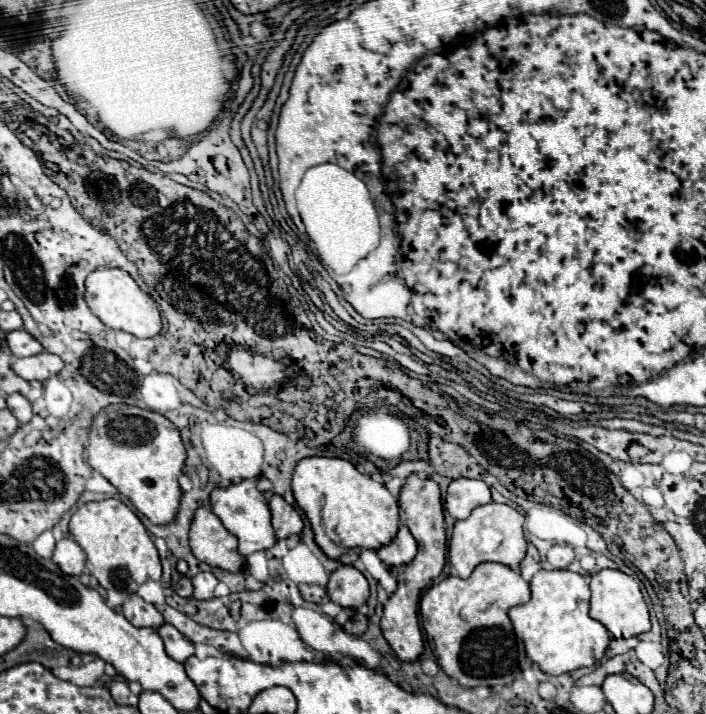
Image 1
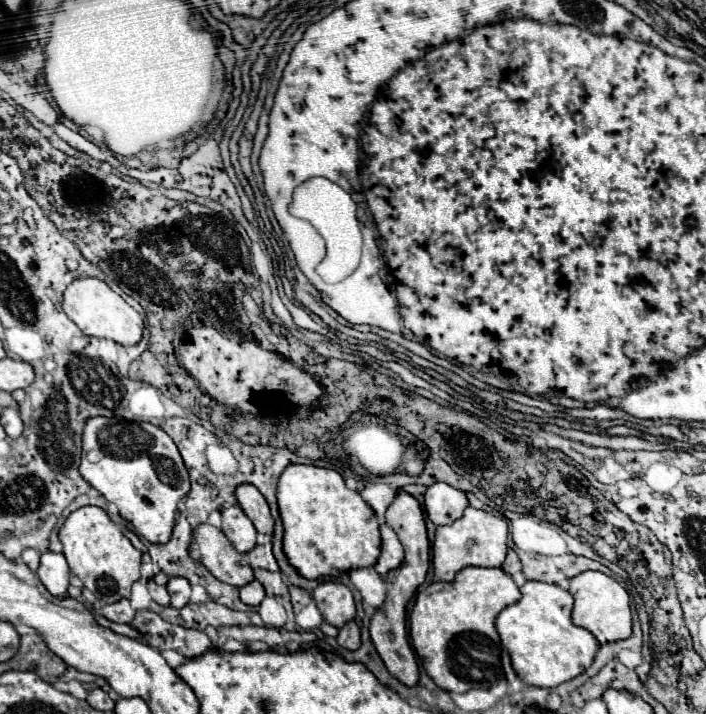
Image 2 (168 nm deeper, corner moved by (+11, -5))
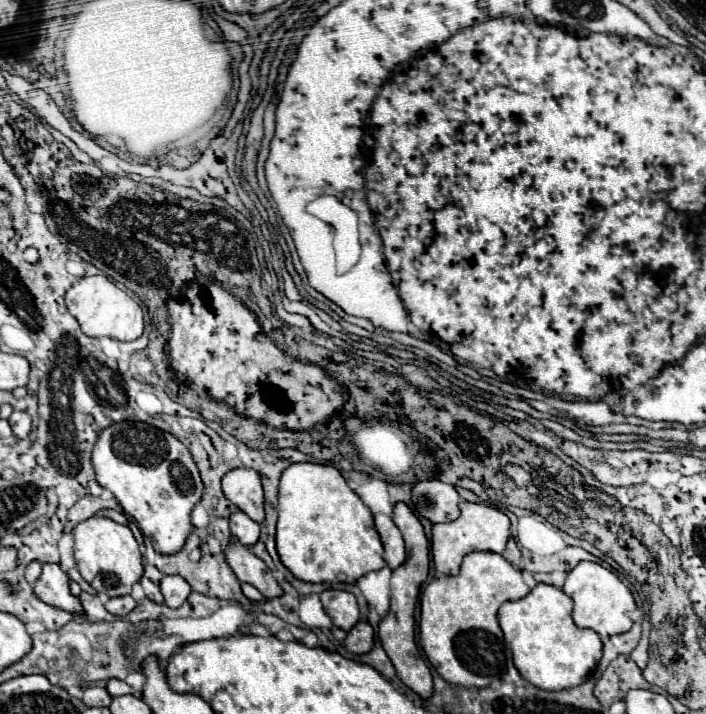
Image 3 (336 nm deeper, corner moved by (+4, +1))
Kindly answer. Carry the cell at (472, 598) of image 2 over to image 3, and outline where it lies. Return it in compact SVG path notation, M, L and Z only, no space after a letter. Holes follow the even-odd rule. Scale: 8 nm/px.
M494 552L466 554L458 576L434 578L420 596L420 648L436 672L450 684L484 688L506 670L504 634L498 624L498 608L508 600L520 600L530 592L522 572Z

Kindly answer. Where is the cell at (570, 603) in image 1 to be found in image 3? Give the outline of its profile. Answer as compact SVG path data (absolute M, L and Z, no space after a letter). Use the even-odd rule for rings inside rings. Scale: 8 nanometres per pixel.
M536 584L524 598L504 602L498 622L511 649L514 666L542 690L564 690L578 686L602 658L602 640L590 628L578 628L572 620L572 598L558 586Z

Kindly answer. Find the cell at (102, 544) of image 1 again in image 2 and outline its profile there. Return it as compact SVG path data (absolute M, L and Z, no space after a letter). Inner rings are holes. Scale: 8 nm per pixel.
M83 506L71 512L59 530L59 540L63 544L63 556L83 586L95 594L105 604L129 598L131 584L139 580L141 552L121 534L121 530L111 522L105 510L97 506Z

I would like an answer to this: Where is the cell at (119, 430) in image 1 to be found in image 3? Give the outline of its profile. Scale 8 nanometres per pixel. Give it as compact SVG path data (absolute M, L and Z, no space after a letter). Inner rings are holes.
M130 420L116 422L100 430L94 452L92 452L92 466L96 470L98 484L102 488L108 488L116 496L124 512L132 516L138 522L138 528L142 530L142 534L152 540L156 552L174 554L176 550L184 546L186 536L192 532L190 510L202 498L204 486L190 450L176 436L156 426L150 426L146 422L130 422Z

